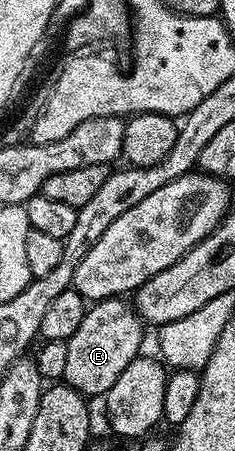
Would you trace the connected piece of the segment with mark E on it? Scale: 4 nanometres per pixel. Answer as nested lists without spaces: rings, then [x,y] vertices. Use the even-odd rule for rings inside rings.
[[[104,298],[90,307],[81,320],[81,325],[73,336],[67,339],[69,348],[65,363],[65,376],[62,381],[84,396],[99,394],[105,396],[113,384],[117,384],[117,376],[129,368],[134,358],[140,357],[143,346],[143,329],[145,323],[135,312],[130,301],[118,298]]]

